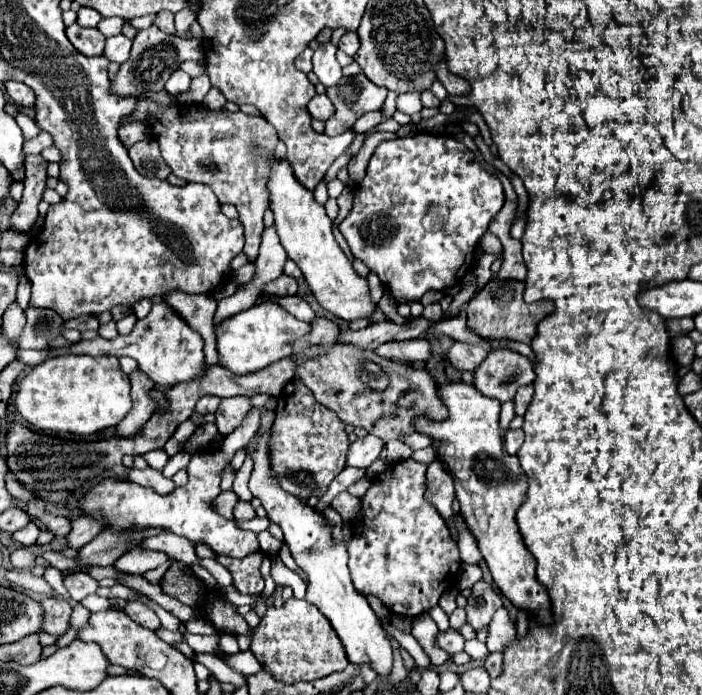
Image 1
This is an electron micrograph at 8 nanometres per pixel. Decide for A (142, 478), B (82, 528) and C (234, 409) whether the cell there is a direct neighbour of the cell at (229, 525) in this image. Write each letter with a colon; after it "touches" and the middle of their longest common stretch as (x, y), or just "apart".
A: touches (148, 487)
B: touches (95, 520)
C: touches (240, 424)

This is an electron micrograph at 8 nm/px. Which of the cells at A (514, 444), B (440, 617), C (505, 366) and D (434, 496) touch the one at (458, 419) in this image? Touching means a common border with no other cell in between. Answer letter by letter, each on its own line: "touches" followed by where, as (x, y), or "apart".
A: touches (505, 447)
B: apart
C: touches (485, 395)
D: touches (449, 474)

